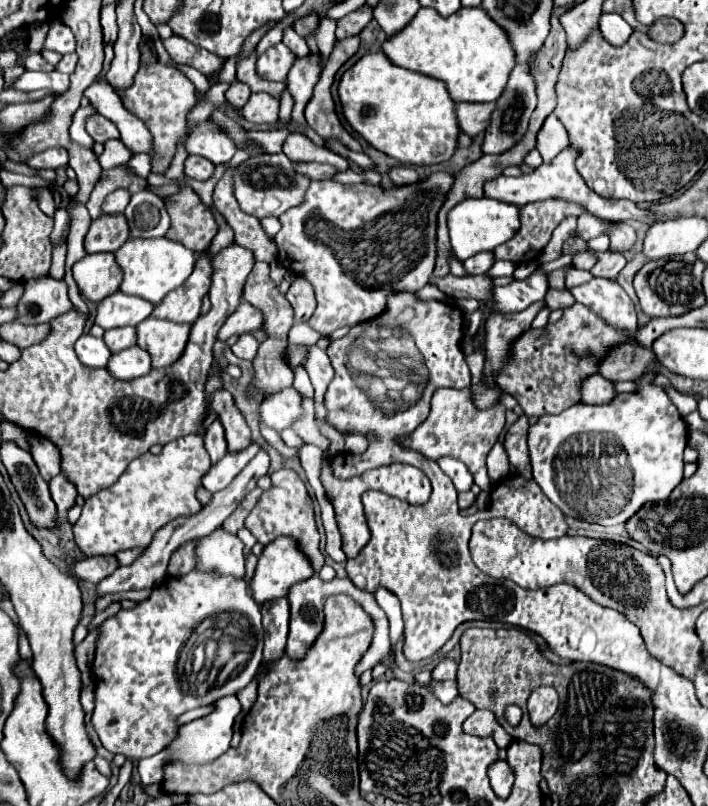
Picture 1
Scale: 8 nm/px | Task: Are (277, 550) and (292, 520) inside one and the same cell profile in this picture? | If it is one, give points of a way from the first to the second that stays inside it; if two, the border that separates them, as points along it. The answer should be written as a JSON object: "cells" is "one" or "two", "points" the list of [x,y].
{"cells":"two","points":[[265,546],[281,538],[281,536],[289,537],[297,543],[300,551],[308,558],[312,569],[314,569],[314,574]]}

